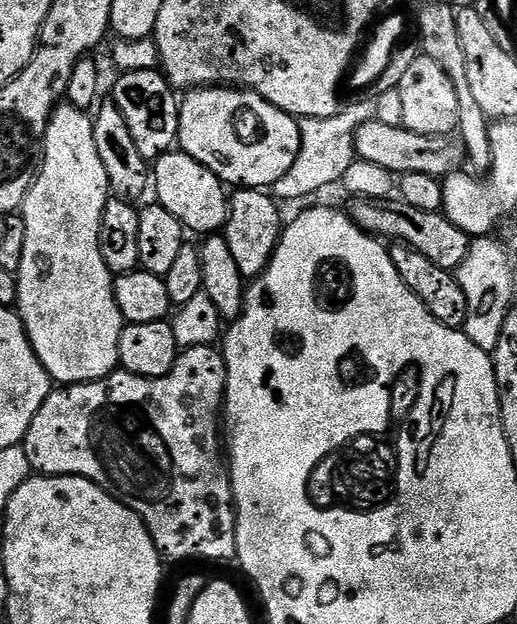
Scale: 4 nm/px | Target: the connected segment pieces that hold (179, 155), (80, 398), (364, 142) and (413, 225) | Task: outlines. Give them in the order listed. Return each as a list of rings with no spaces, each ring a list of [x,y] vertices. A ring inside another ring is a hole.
[[[173,150],[159,156],[151,169],[151,179],[154,181],[154,192],[156,188],[155,203],[170,210],[170,214],[174,214],[174,218],[178,218],[189,233],[216,234],[228,221],[229,189],[223,180],[185,152]]]
[[[194,344],[185,347],[177,356],[174,366],[162,378],[142,378],[123,370],[117,370],[104,380],[92,380],[88,384],[69,384],[57,387],[42,402],[30,430],[22,441],[26,458],[30,458],[33,473],[46,476],[81,476],[105,488],[134,510],[148,527],[161,557],[168,560],[232,560],[236,555],[236,506],[232,498],[232,477],[225,453],[222,451],[222,409],[224,394],[228,390],[228,375],[224,353],[219,347],[210,344]]]
[[[377,118],[362,125],[356,132],[357,157],[366,162],[374,162],[374,166],[382,166],[394,174],[420,173],[437,178],[459,172],[465,167],[466,151],[459,135],[427,136],[396,124],[387,124],[383,118]]]
[[[363,198],[353,199],[351,203],[352,205],[347,205],[346,211],[359,228],[377,238],[389,236],[389,241],[407,242],[412,248],[426,254],[426,258],[430,258],[438,266],[455,270],[468,254],[470,245],[468,233],[458,230],[458,226],[454,226],[454,222],[450,222],[443,211],[414,210],[414,206],[403,202],[392,204],[393,202]]]

